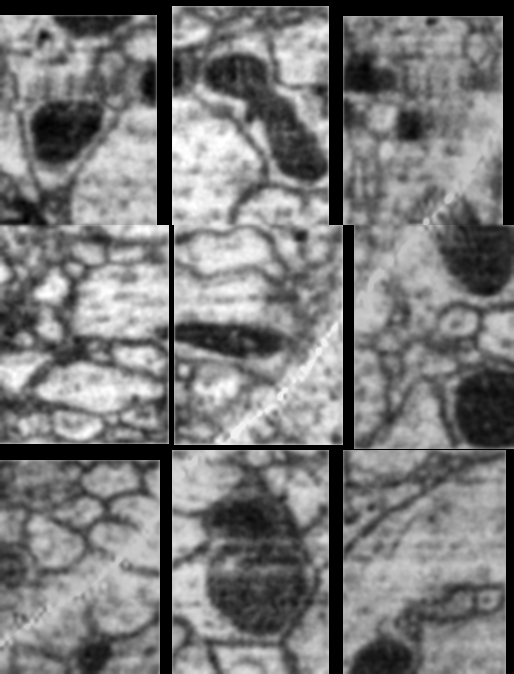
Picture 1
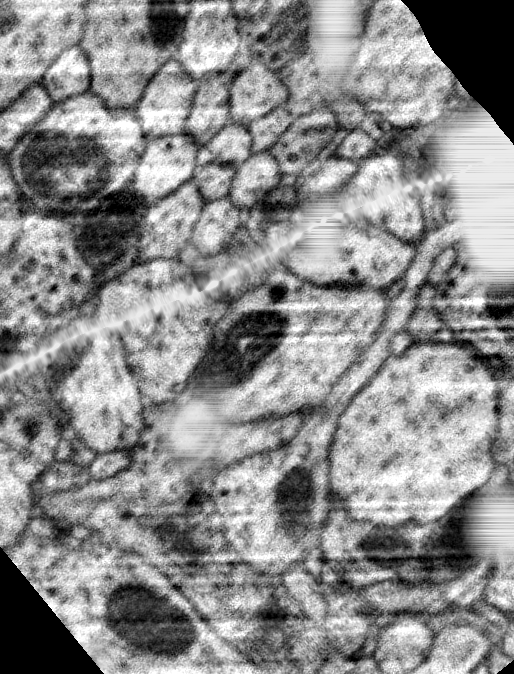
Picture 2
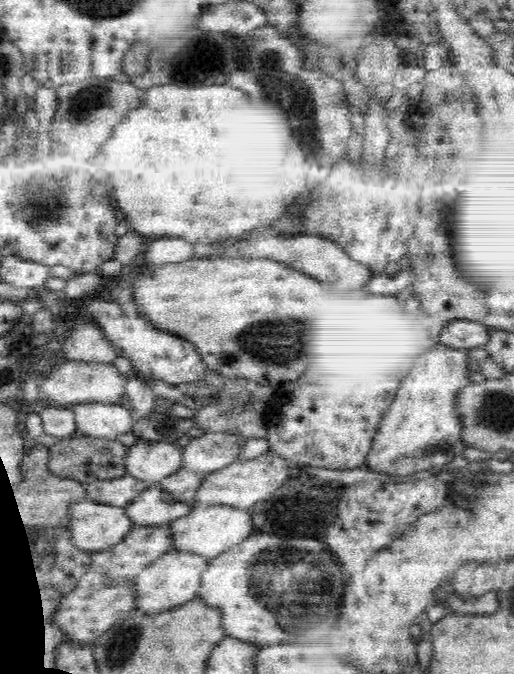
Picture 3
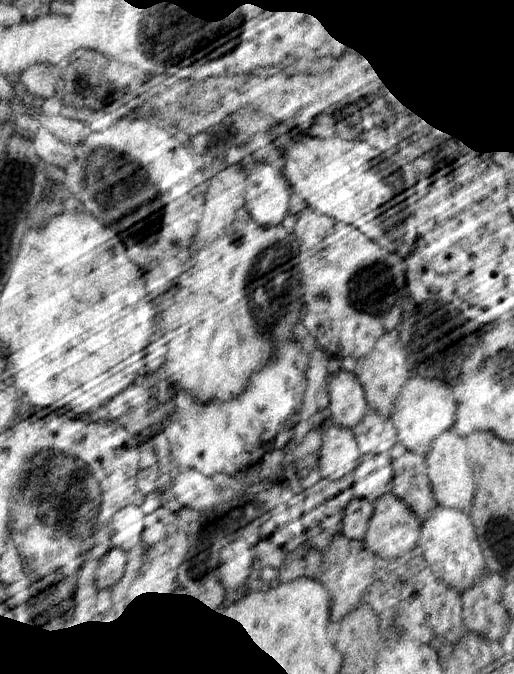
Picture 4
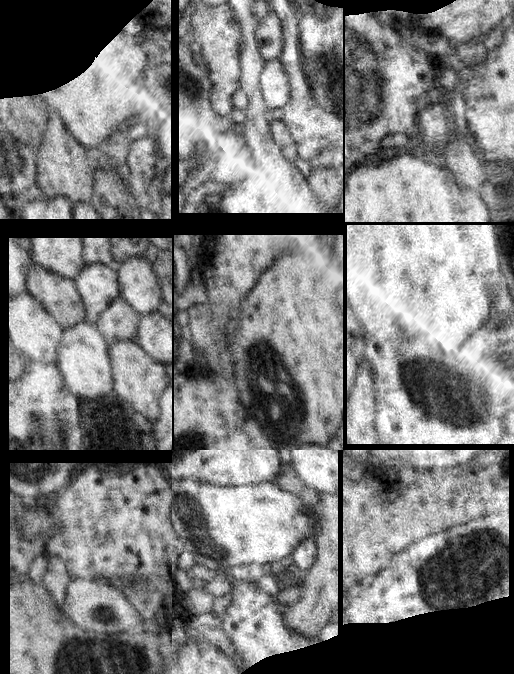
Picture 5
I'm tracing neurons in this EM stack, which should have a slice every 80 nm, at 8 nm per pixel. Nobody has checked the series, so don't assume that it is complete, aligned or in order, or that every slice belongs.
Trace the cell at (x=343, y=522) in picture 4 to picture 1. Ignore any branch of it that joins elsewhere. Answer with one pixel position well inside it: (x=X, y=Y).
(x=83, y=511)

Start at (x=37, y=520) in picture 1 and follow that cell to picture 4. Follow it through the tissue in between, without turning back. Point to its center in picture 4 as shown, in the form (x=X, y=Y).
(x=395, y=525)

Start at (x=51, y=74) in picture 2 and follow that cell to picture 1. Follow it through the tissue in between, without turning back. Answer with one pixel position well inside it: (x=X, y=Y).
(x=193, y=671)

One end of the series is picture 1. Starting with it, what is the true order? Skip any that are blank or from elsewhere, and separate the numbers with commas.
1, 3, 2, 5, 4

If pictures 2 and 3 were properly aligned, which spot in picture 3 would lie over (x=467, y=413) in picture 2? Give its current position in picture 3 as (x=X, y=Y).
(x=142, y=151)

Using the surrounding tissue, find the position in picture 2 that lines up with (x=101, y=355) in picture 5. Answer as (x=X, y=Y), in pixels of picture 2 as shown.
(x=170, y=188)

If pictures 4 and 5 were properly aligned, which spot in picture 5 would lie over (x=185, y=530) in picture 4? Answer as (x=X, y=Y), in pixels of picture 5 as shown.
(x=224, y=115)

